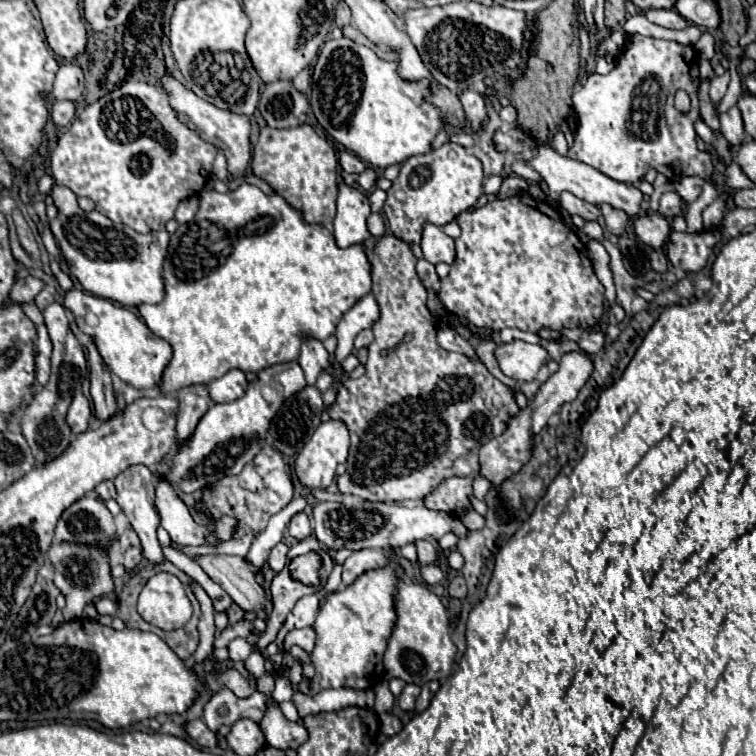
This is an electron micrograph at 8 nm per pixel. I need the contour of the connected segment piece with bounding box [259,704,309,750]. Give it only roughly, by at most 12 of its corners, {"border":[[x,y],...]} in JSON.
{"border":[[275,704],[259,726],[269,746],[299,748],[309,740],[303,724],[289,722]]}

